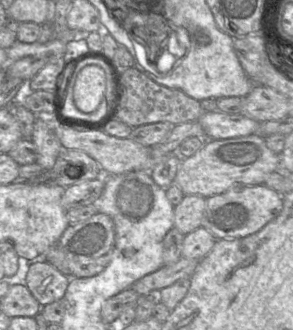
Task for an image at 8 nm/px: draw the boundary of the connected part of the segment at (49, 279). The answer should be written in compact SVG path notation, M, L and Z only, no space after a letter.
M31 261L20 278L41 306L61 300L70 283L70 277L46 262Z

